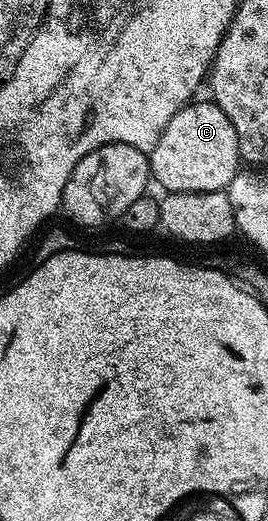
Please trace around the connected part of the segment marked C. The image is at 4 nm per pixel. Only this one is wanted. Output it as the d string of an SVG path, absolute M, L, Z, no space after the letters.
M192 101L182 106L169 120L157 148L150 152L151 177L172 194L200 194L201 192L226 191L235 174L241 170L239 141L229 116L221 112L214 101Z

